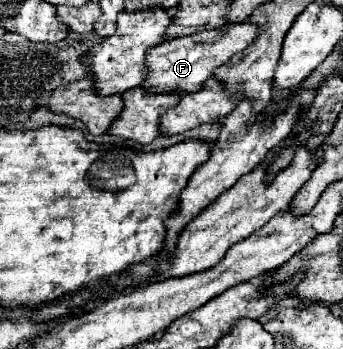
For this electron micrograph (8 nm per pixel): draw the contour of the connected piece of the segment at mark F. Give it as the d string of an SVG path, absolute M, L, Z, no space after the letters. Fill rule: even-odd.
M242 22L242 24L230 24L224 30L208 30L196 36L192 34L164 40L162 44L148 50L146 60L150 74L142 82L142 86L152 88L154 92L170 92L170 90L198 92L200 86L204 86L204 80L208 80L216 68L228 64L234 54L242 52L252 40L256 40L256 32L258 32L256 24Z

